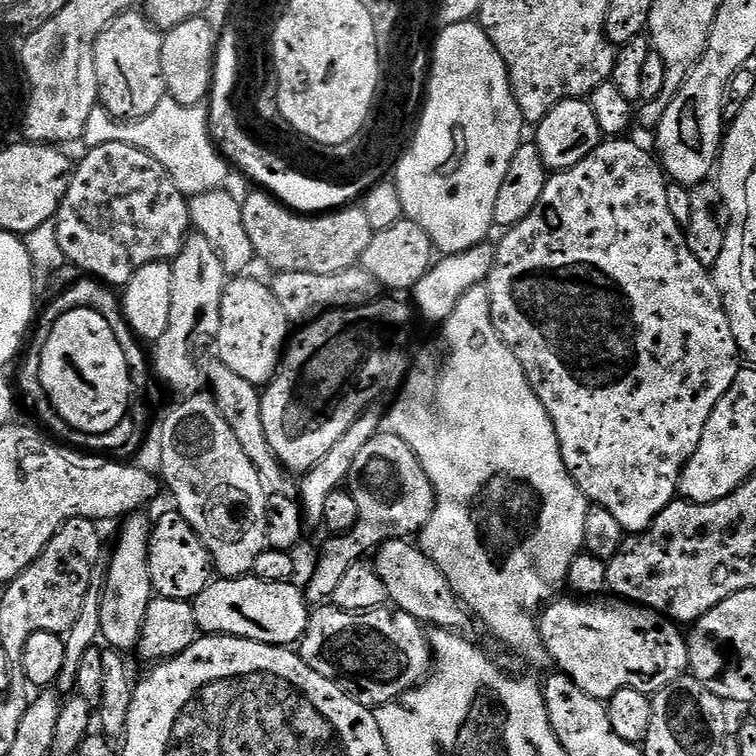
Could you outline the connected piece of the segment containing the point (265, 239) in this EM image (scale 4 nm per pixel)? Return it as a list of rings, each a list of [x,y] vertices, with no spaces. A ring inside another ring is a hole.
[[[256,190],[241,203],[242,226],[257,261],[265,260],[273,273],[332,274],[353,267],[370,244],[374,231],[363,206],[345,206],[323,214],[294,212],[273,195]]]

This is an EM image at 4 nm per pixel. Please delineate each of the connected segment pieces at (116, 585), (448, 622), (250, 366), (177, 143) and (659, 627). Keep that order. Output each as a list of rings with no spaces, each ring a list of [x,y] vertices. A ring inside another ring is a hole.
[[[132,514],[123,521],[124,529],[120,532],[120,541],[116,544],[116,553],[112,556],[112,569],[108,572],[108,584],[112,587],[112,608],[99,609],[99,625],[103,635],[108,635],[108,640],[113,649],[135,649],[140,639],[140,626],[144,623],[144,611],[148,607],[148,601],[153,599],[152,583],[148,579],[148,534],[150,520],[140,516],[144,514]]]
[[[397,538],[395,540],[385,540],[380,545],[378,551],[375,553],[374,567],[378,578],[382,580],[382,586],[386,586],[386,594],[389,601],[399,611],[410,614],[416,620],[420,621],[421,625],[429,626],[428,624],[437,624],[437,629],[440,630],[464,630],[470,621],[469,613],[466,611],[460,600],[457,599],[452,592],[452,587],[449,586],[447,578],[438,570],[438,566],[424,553],[423,548],[417,546],[415,543],[409,542],[404,538]]]
[[[232,278],[225,283],[224,293],[220,299],[220,311],[218,313],[218,319],[220,321],[216,324],[216,352],[220,357],[218,357],[219,363],[225,364],[230,370],[234,370],[234,374],[238,374],[238,378],[242,378],[246,382],[257,386],[267,385],[268,381],[272,379],[276,374],[276,369],[280,366],[280,357],[284,354],[284,349],[290,339],[290,322],[286,318],[286,314],[282,314],[282,306],[278,306],[278,298],[274,298],[271,287],[267,283],[264,284],[260,280],[238,280],[242,278]]]
[[[165,96],[150,114],[135,120],[119,122],[102,106],[92,108],[87,116],[82,137],[88,148],[97,148],[106,141],[122,141],[150,154],[170,173],[180,192],[186,196],[204,194],[219,189],[230,170],[229,163],[220,154],[209,132],[209,113],[195,105],[178,103]]]
[[[596,598],[572,599],[576,600],[553,599],[538,616],[538,631],[543,651],[548,651],[549,658],[560,667],[557,669],[563,675],[570,677],[578,687],[586,690],[586,694],[601,702],[623,688],[633,688],[647,693],[657,685],[664,686],[669,683],[664,671],[679,660],[681,663],[686,652],[686,644],[682,636],[680,640],[674,629],[667,628],[672,626],[666,623],[665,617],[650,608],[641,608],[639,604],[625,602],[619,598],[608,598],[608,601]]]

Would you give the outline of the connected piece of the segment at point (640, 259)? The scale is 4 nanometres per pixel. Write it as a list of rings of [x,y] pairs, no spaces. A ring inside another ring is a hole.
[[[608,138],[593,149],[588,156],[582,158],[580,162],[574,166],[564,169],[562,172],[552,172],[548,177],[542,196],[538,198],[538,204],[534,206],[534,210],[530,210],[530,214],[526,214],[526,218],[522,218],[520,222],[513,225],[503,233],[504,236],[500,240],[500,245],[495,245],[495,260],[486,279],[486,287],[488,290],[488,301],[490,302],[490,314],[494,326],[498,330],[498,334],[506,342],[506,346],[518,358],[518,362],[522,366],[522,370],[526,374],[526,378],[530,382],[530,386],[534,390],[534,394],[542,402],[542,406],[546,410],[546,414],[550,418],[550,422],[556,431],[556,437],[560,443],[560,453],[562,454],[562,462],[566,466],[566,470],[572,476],[572,481],[580,488],[580,493],[585,496],[595,507],[602,510],[610,510],[610,514],[614,514],[614,518],[619,522],[621,529],[628,534],[639,534],[650,525],[656,516],[664,509],[668,492],[668,480],[675,481],[679,477],[680,469],[684,467],[684,463],[692,456],[694,450],[700,441],[700,435],[704,429],[704,419],[712,413],[713,406],[720,400],[720,396],[732,385],[738,371],[738,349],[736,347],[736,339],[734,338],[734,330],[730,326],[730,318],[724,313],[724,303],[720,297],[720,291],[716,288],[715,279],[710,275],[709,269],[702,262],[698,262],[698,258],[694,258],[694,254],[688,249],[688,241],[686,239],[685,229],[676,221],[674,214],[670,214],[670,204],[668,202],[668,185],[670,183],[665,171],[660,167],[659,159],[651,151],[648,152],[644,148],[639,148],[634,141],[629,138]]]

